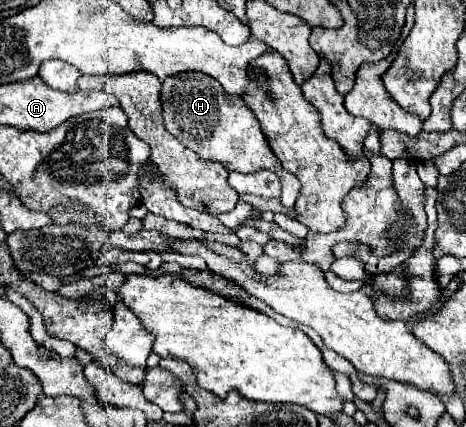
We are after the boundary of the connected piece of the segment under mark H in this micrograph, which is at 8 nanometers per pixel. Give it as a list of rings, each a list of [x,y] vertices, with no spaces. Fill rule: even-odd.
[[[188,71],[168,77],[162,83],[162,117],[166,129],[182,141],[188,149],[198,153],[202,161],[214,161],[224,165],[228,171],[254,173],[268,169],[280,177],[282,183],[281,203],[286,209],[292,209],[300,195],[300,181],[280,165],[274,157],[268,141],[260,129],[258,119],[238,95],[228,95],[222,85],[210,75]]]

